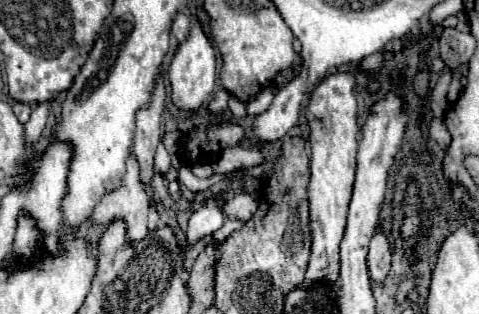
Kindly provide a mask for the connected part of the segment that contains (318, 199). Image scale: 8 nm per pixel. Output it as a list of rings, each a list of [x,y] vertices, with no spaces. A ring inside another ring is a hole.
[[[335,72],[323,78],[309,92],[309,106],[305,118],[309,124],[309,146],[311,146],[311,262],[305,274],[303,286],[309,288],[315,282],[335,282],[339,276],[339,242],[347,222],[347,204],[351,200],[355,180],[355,154],[357,154],[357,100],[355,100],[355,74]]]

